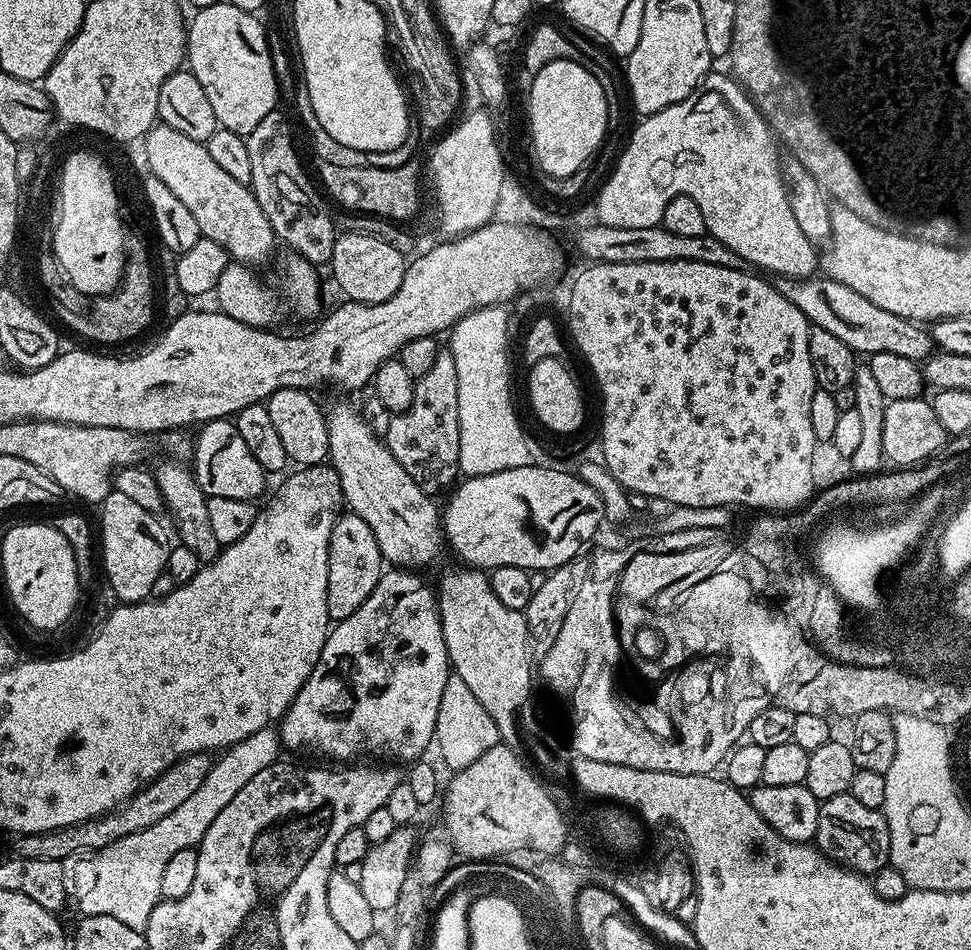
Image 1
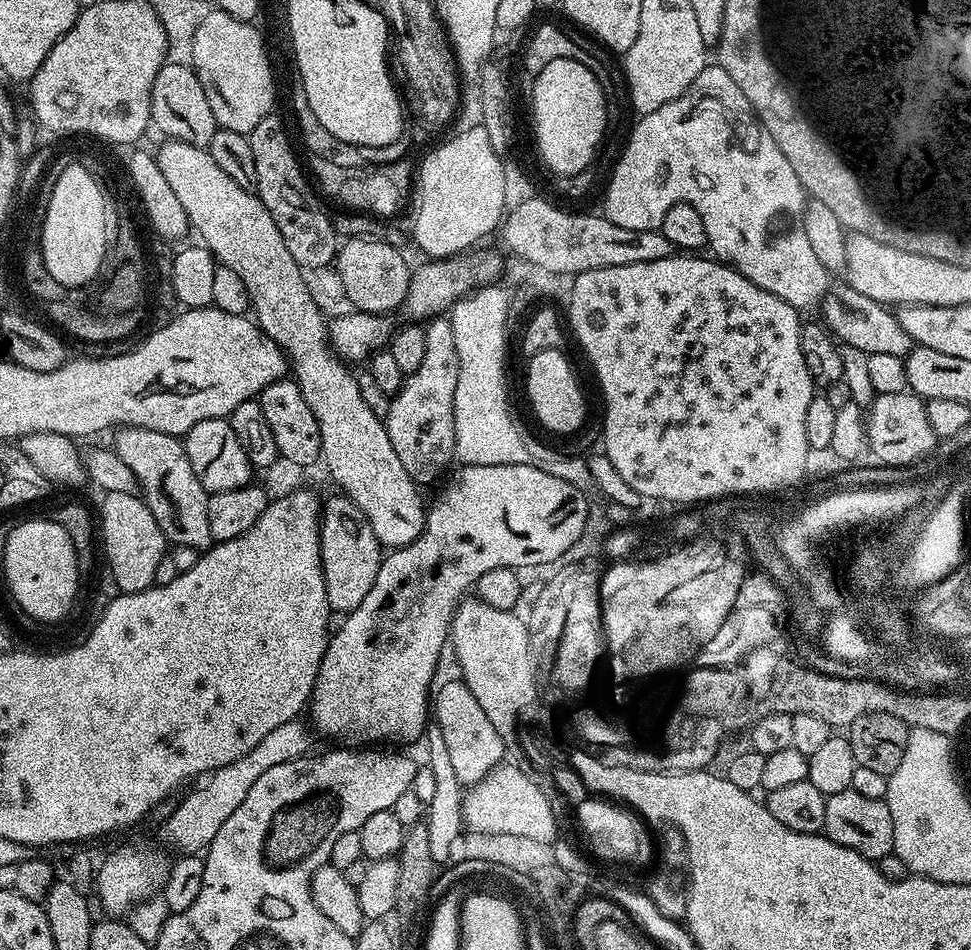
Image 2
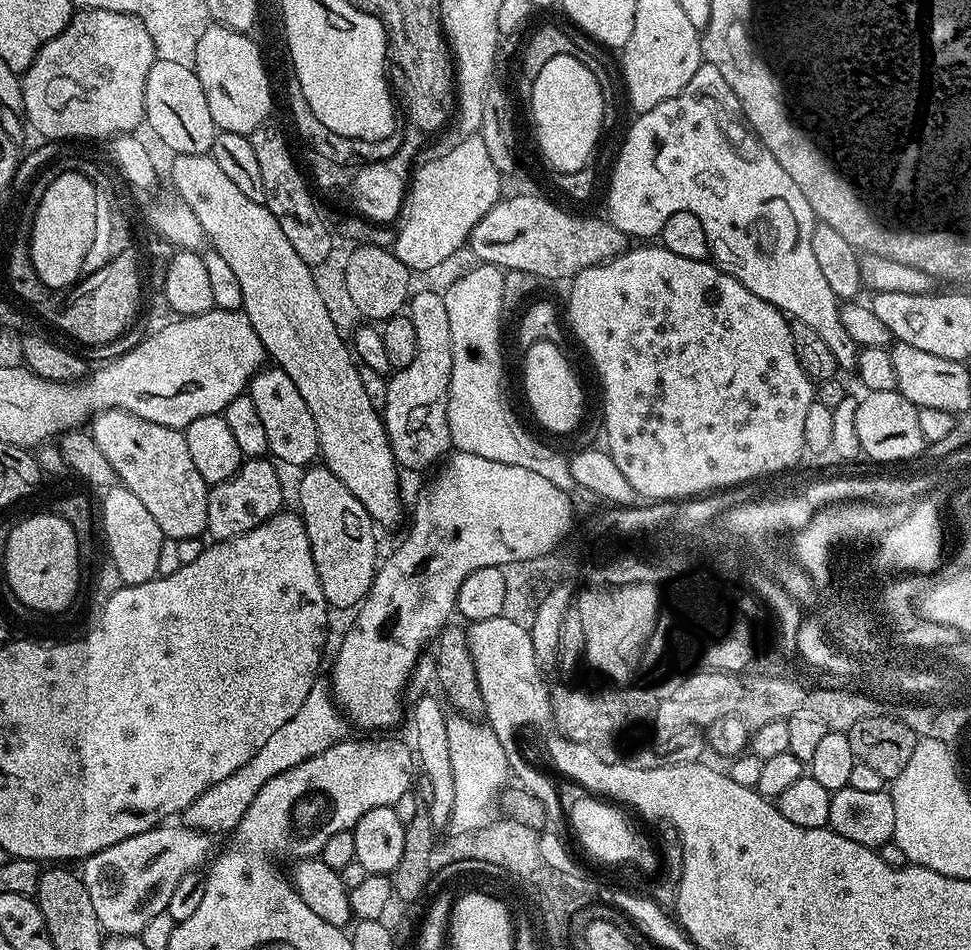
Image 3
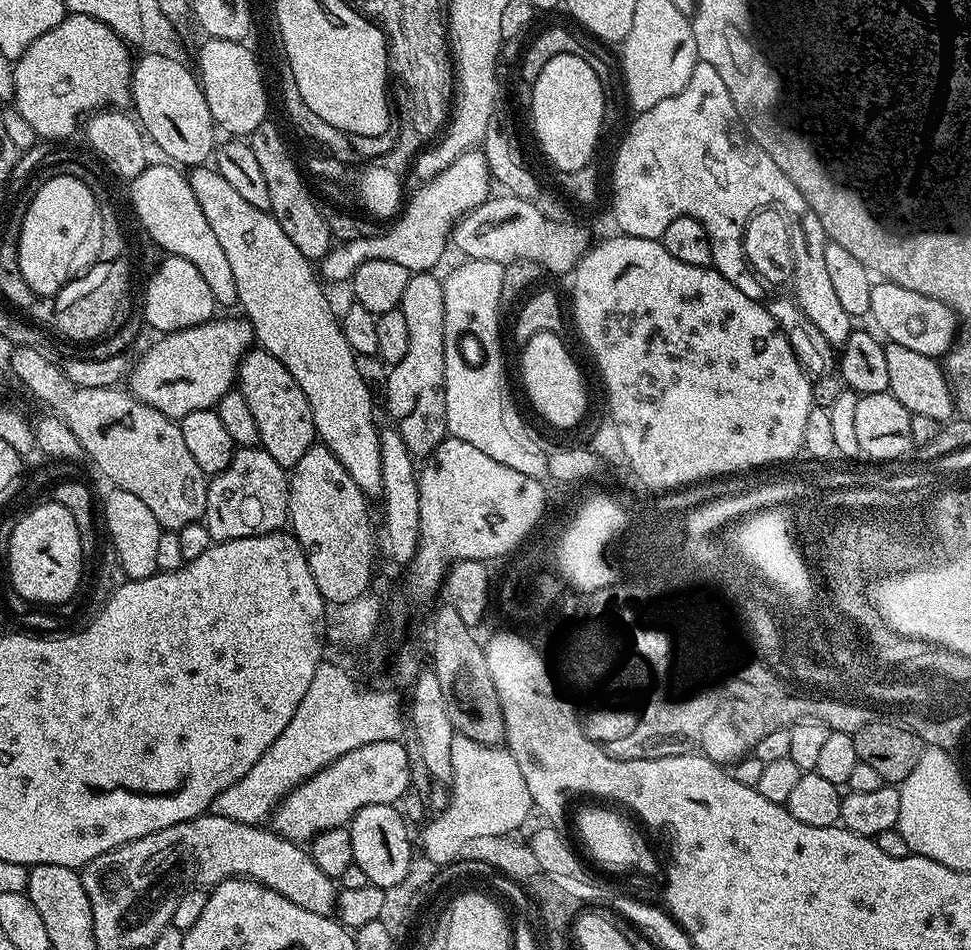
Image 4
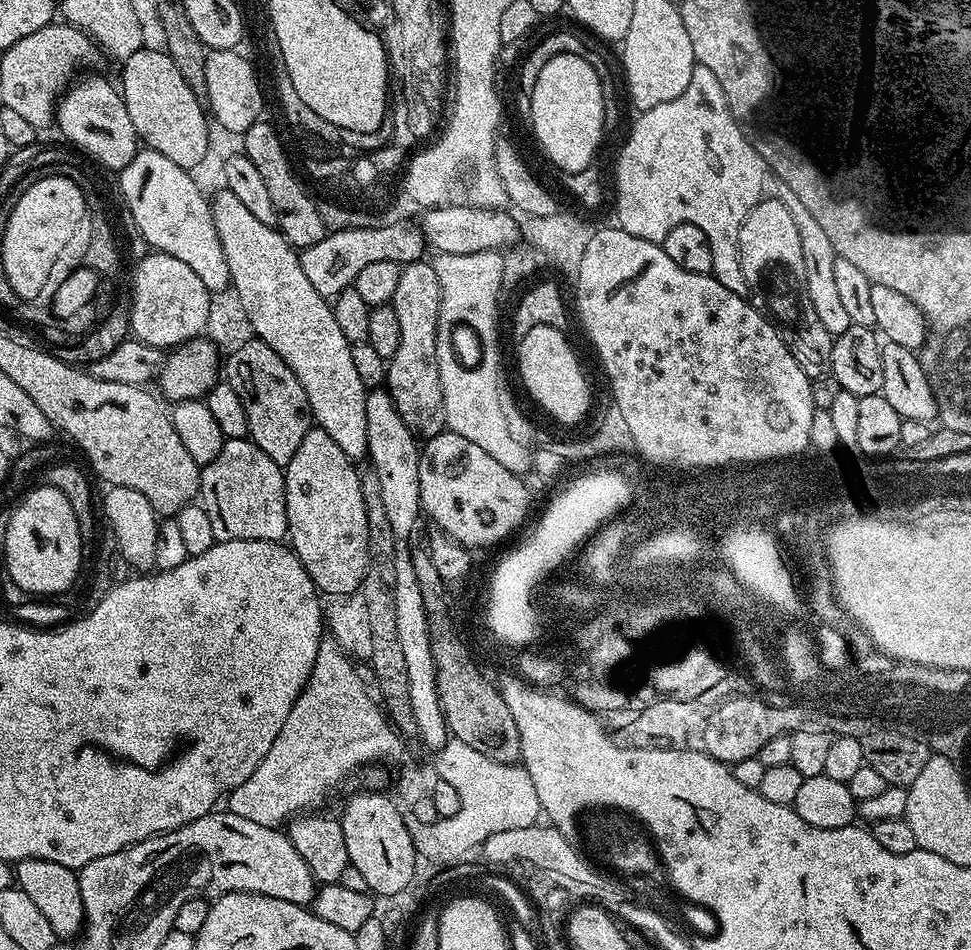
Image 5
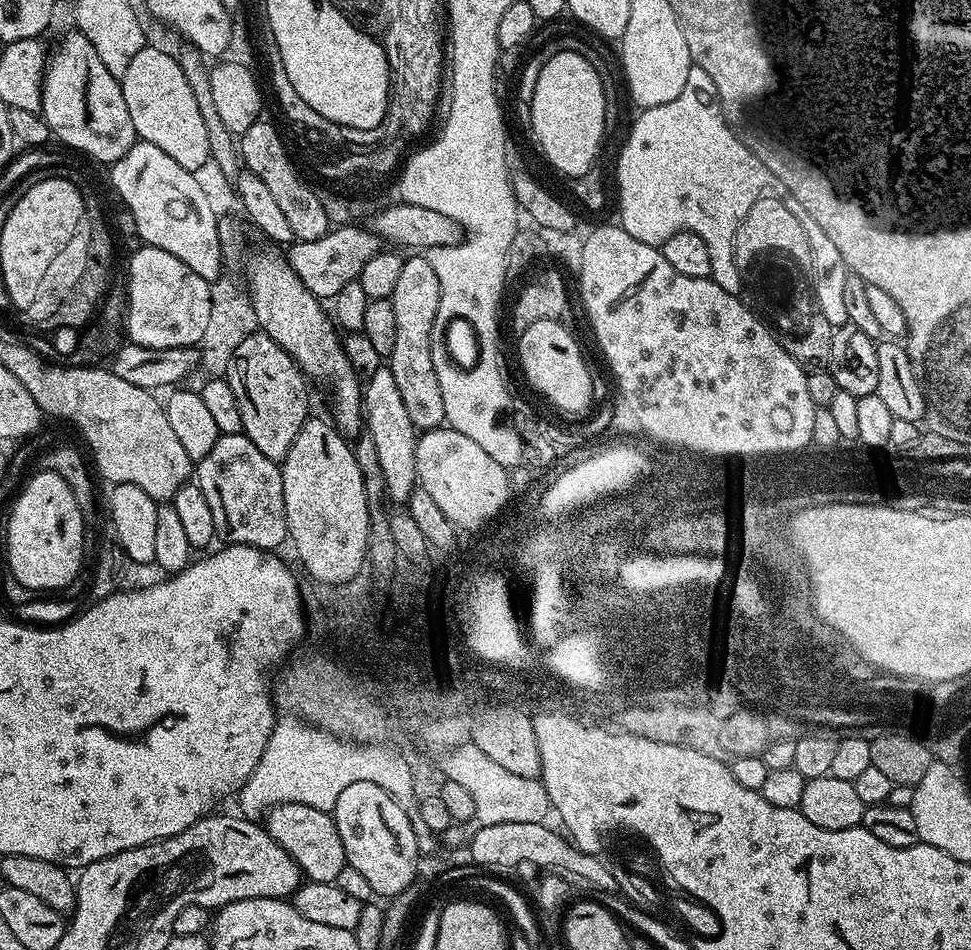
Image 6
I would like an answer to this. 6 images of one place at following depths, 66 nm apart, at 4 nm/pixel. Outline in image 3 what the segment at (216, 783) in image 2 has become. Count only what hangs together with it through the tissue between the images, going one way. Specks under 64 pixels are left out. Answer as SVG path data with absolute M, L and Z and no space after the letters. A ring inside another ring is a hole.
M317 678L306 702L302 702L302 710L298 710L298 714L294 714L294 718L290 718L286 726L280 727L266 741L266 746L262 746L262 750L258 750L258 754L254 754L254 758L250 758L250 762L242 766L242 770L234 770L230 778L222 778L222 782L206 789L182 814L183 823L209 834L217 834L223 828L236 828L242 820L242 814L250 810L250 802L254 802L258 790L262 790L262 786L266 786L270 778L306 762L306 758L314 754L322 754L322 750L330 750L330 746L345 739L344 724L346 725L345 717L332 698L329 681Z

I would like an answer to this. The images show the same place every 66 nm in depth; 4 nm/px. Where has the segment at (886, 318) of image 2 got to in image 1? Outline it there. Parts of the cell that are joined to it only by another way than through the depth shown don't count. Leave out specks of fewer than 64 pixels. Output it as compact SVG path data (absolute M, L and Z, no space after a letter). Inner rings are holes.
M813 274L807 278L777 279L774 287L787 300L794 302L794 306L798 306L798 310L802 310L802 314L807 318L811 327L821 328L827 330L829 334L834 334L834 338L846 342L846 346L850 346L857 354L865 352L869 357L874 354L898 354L902 358L923 362L934 351L931 331L923 323L907 320L898 314L890 314L890 310L882 310L882 306L874 306L874 302L870 302L870 298L862 298L862 294L858 294L858 290L850 290L850 286L842 286L842 282L827 279L820 274Z

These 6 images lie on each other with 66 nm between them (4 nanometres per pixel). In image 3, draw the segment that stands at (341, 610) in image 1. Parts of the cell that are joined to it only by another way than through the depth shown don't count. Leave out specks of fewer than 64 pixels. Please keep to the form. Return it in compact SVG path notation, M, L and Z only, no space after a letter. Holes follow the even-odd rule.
M312 466L304 474L300 480L298 515L304 519L306 534L310 538L310 550L318 570L318 582L322 582L322 594L333 609L355 609L368 597L378 571L376 536L372 533L374 522L366 506L362 506L362 502L358 502L346 486L342 486L330 469Z

